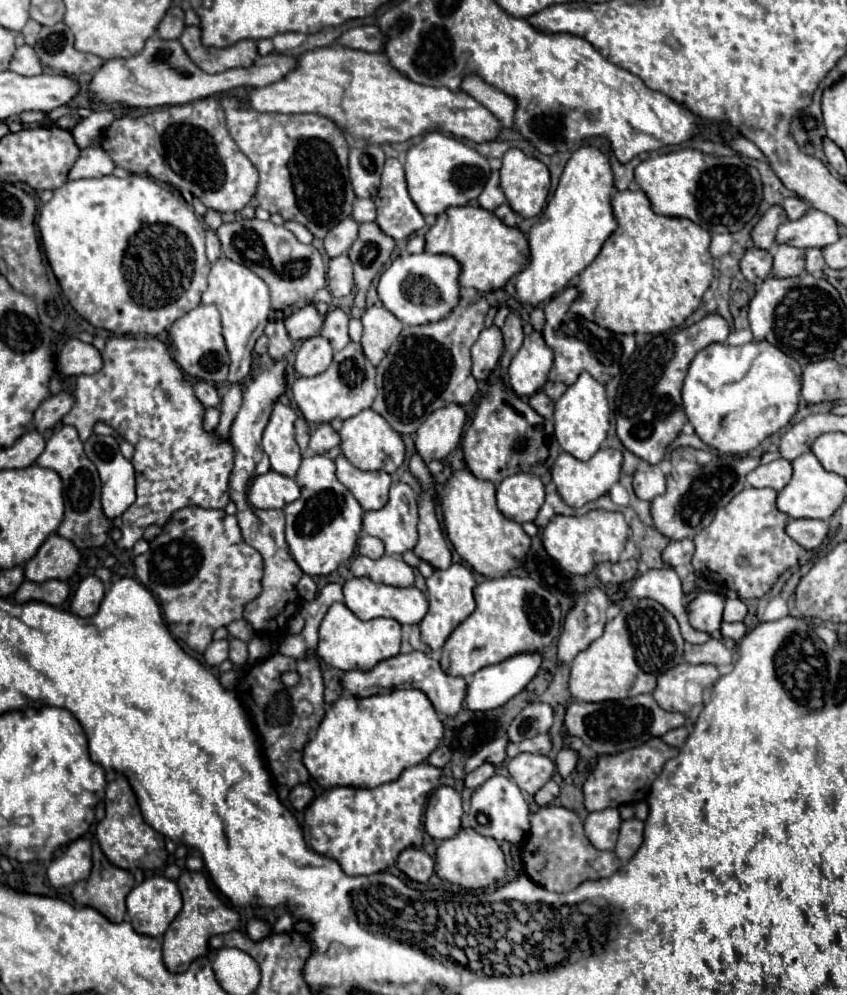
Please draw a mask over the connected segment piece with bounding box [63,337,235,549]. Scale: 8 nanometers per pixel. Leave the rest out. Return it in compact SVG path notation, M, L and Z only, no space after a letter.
M109 337L103 351L103 369L93 375L79 375L75 387L75 405L63 417L63 425L73 425L81 441L87 441L95 421L105 421L111 425L125 441L135 447L133 467L137 473L137 501L123 513L121 549L131 549L141 537L147 525L165 525L175 511L183 507L203 507L203 509L225 509L229 503L227 481L235 461L235 449L229 437L219 437L215 431L203 429L205 409L193 393L191 383L185 379L179 365L171 359L165 343L155 337L135 339L135 337Z

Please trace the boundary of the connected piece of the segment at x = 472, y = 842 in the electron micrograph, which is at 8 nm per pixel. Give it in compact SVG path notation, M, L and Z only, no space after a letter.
M461 829L457 837L445 839L437 845L435 853L435 873L449 883L461 885L465 889L485 889L507 875L507 863L501 847L497 845L495 839L483 837L475 833L473 829Z

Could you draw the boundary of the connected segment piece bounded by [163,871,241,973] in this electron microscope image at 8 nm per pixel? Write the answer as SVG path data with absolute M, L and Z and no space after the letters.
M183 871L177 879L177 885L183 895L183 909L175 917L175 921L169 925L165 937L163 937L163 961L169 971L181 973L189 967L189 963L201 955L207 955L207 941L211 935L229 933L235 929L241 929L241 917L235 909L223 905L217 893L213 893L211 885L207 885L207 879L203 873L191 873Z

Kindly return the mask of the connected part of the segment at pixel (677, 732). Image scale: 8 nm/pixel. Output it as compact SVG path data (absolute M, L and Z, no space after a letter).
M677 727L677 729L671 729L669 733L665 733L661 739L663 739L667 745L671 745L671 747L681 747L687 737L689 737L687 727Z

